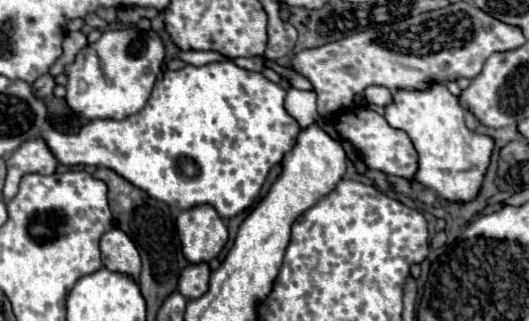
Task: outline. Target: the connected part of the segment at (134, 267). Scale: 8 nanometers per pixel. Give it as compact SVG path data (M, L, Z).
M117 227L101 237L101 263L109 271L123 273L133 281L139 279L141 271L139 251L133 245L133 241Z

